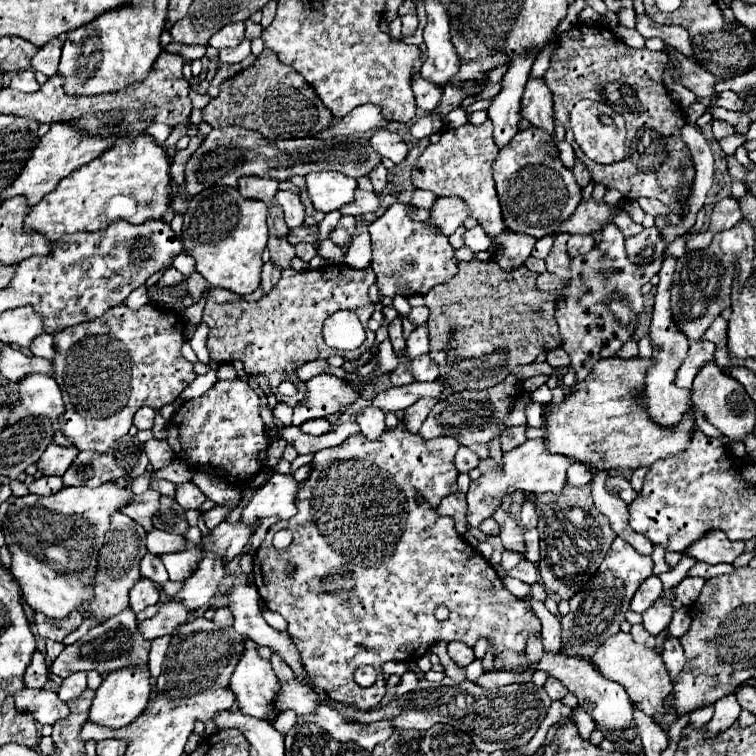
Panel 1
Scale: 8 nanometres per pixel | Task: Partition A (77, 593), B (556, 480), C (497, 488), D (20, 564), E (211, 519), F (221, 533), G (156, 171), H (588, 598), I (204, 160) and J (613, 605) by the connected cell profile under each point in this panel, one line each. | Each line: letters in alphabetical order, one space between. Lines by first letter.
A D
B C
E
F
G
H J
I

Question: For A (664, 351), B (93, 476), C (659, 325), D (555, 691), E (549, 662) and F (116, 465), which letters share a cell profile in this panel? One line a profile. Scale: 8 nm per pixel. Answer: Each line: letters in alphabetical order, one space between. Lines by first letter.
A C
B F
D
E

